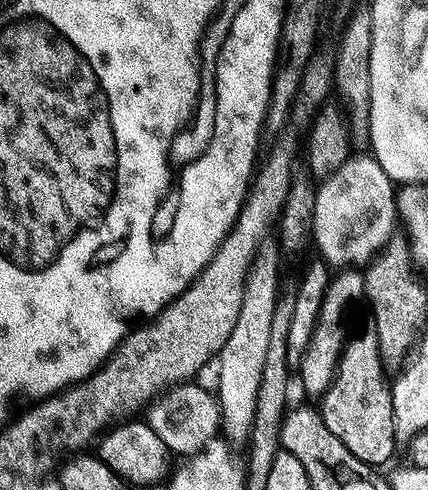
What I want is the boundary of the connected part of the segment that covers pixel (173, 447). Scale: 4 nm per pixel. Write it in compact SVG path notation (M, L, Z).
M185 382L173 385L162 392L147 407L147 424L158 434L170 453L189 458L201 451L208 442L217 437L222 421L220 405L215 395L197 382Z

